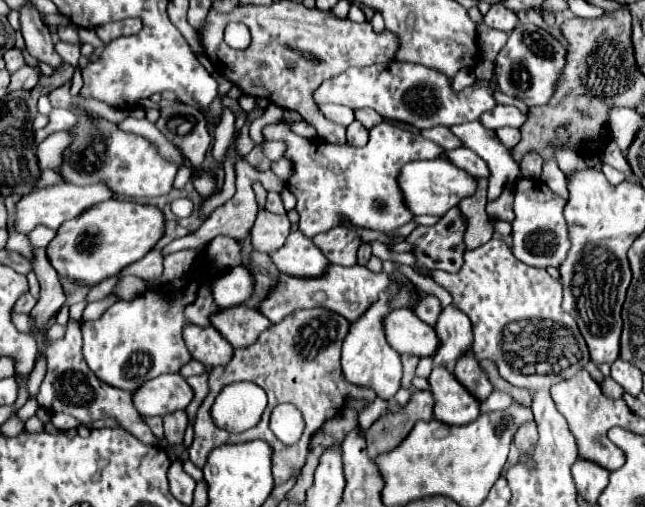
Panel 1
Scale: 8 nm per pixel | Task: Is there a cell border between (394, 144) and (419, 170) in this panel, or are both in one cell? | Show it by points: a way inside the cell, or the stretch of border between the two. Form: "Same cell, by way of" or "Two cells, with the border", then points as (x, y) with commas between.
Two cells, with the border (413, 216), (413, 213), (406, 207), (402, 188), (398, 183), (402, 167), (417, 160), (439, 159), (445, 156)

